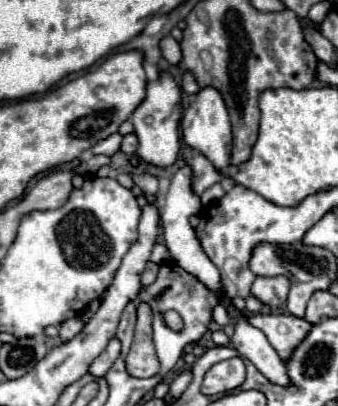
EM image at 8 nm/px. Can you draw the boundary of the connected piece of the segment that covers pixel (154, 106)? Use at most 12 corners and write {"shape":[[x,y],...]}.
{"shape":[[170,74],[148,82],[132,114],[136,154],[176,162],[180,88]]}

